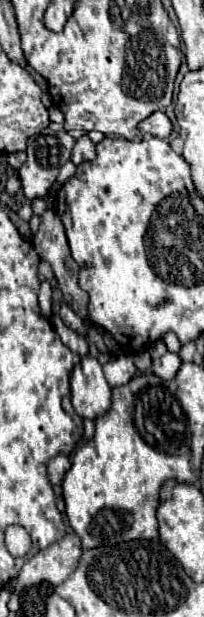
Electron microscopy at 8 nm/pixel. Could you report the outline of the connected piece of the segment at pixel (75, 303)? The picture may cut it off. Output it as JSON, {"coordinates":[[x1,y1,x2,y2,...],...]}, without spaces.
{"coordinates":[[45,211,45,215,41,217,39,231,33,237,33,247,39,257,53,267,53,273,59,281,59,289,63,291,67,305,77,311,83,319,87,319,89,297,77,283,81,267,73,261,67,237,63,233,63,223,53,211]]}

